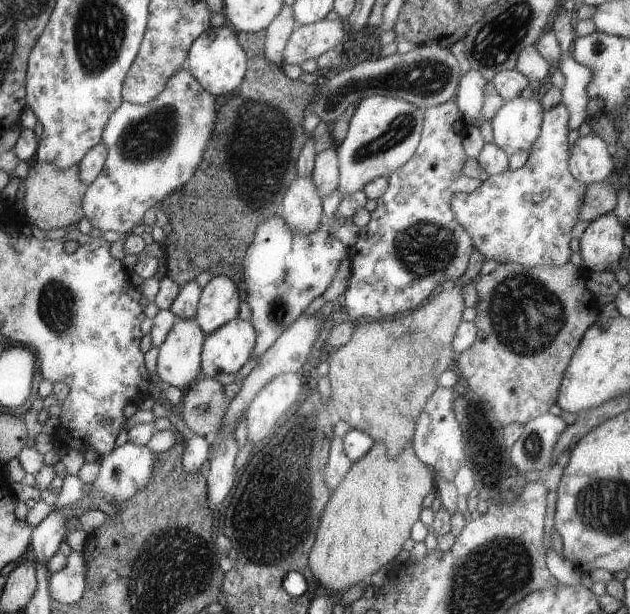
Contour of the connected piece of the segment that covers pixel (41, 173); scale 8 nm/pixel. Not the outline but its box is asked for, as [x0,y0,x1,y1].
[24,161,87,230]

